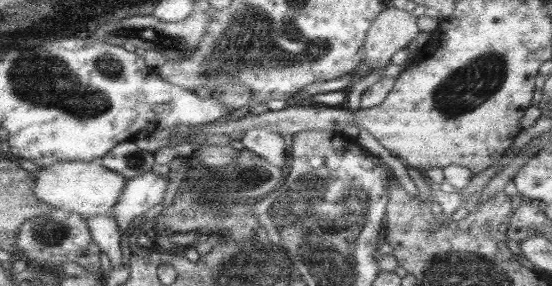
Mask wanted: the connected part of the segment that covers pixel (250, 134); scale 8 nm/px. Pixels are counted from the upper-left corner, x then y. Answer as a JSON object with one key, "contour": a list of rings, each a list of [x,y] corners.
{"contour":[[[263,128],[242,130],[242,148],[281,168],[285,160],[286,142],[282,135]]]}

